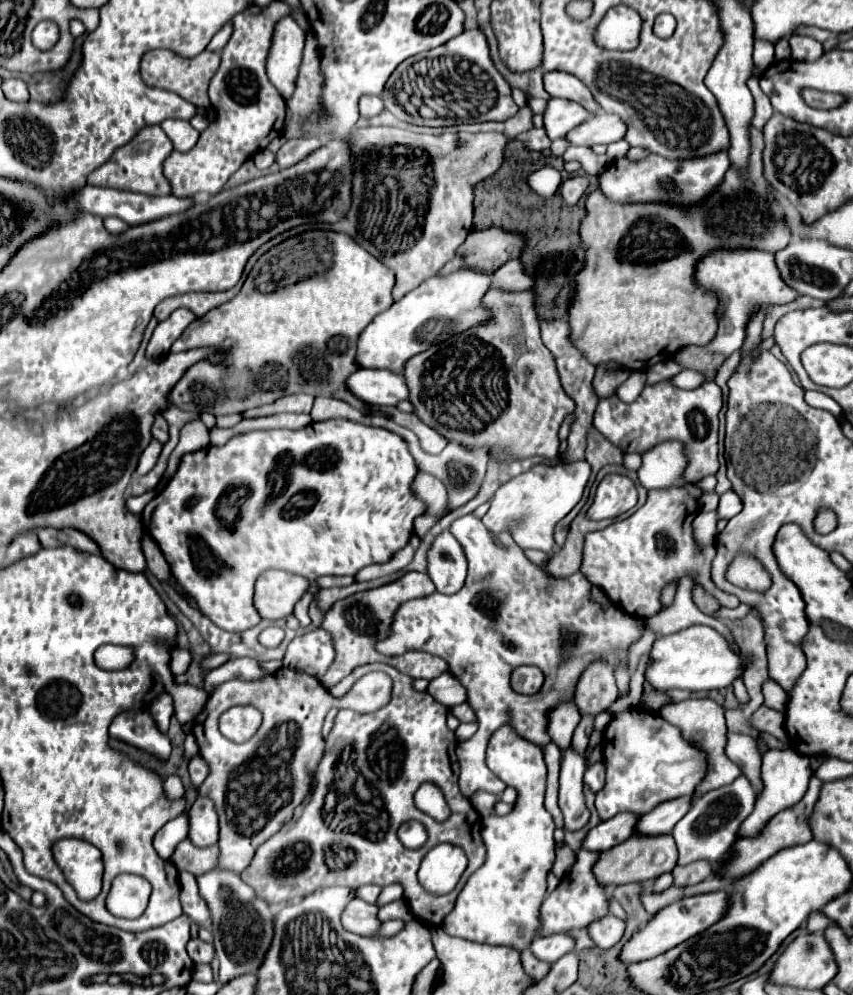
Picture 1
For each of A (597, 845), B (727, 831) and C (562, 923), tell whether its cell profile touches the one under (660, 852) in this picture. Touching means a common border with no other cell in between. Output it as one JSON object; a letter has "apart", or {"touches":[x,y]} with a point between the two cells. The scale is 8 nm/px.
{"A":{"touches":[617,844]},"B":{"touches":[676,848]},"C":{"touches":[594,875]}}

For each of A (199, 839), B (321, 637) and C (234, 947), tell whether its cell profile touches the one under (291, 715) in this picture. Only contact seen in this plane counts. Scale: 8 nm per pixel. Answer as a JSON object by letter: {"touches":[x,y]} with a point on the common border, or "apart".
{"A":{"touches":[217,821]},"B":{"touches":[302,672]},"C":{"touches":[228,870]}}

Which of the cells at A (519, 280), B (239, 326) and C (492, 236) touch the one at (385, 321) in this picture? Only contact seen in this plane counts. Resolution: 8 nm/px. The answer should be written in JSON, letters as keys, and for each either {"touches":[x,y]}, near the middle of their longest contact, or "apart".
{"A":{"touches":[489,283]},"B":{"touches":[362,331]},"C":{"touches":[476,270]}}

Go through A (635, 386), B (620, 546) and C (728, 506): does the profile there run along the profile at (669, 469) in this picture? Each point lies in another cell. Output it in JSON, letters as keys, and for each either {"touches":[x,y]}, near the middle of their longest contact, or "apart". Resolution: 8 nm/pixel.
{"A":"apart","B":{"touches":[665,487]},"C":"apart"}

